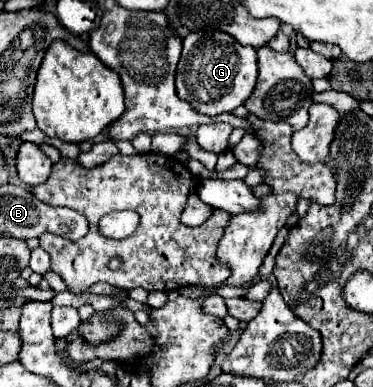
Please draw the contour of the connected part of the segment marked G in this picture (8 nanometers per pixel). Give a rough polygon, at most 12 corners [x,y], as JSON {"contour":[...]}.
{"contour":[[220,29],[184,37],[176,91],[216,117],[256,87],[256,49]]}

